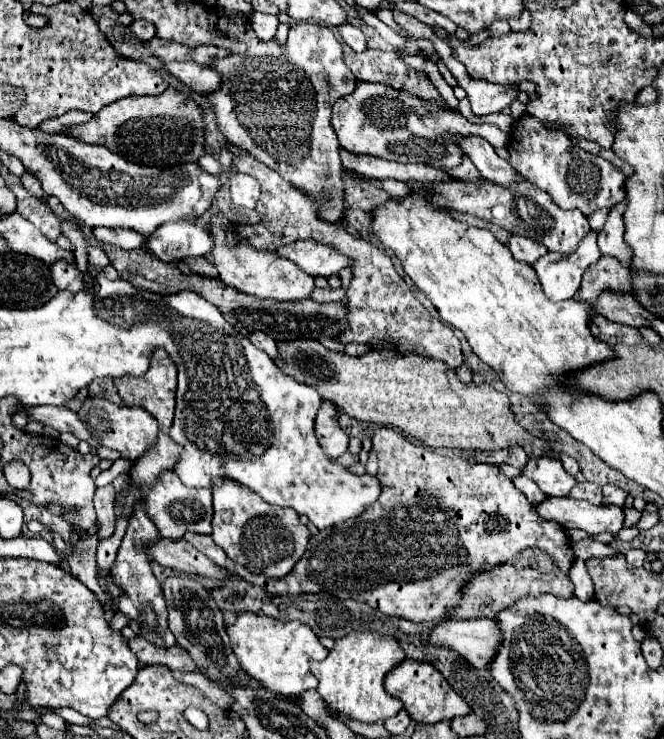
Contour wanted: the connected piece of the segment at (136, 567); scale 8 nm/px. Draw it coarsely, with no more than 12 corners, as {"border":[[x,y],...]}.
{"border":[[145,511],[129,519],[111,567],[119,611],[153,645],[175,643],[145,547],[159,539]]}

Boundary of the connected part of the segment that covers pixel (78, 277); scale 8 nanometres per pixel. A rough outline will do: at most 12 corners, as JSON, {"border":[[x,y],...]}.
{"border":[[65,259],[51,267],[57,289],[83,291],[83,275]]}

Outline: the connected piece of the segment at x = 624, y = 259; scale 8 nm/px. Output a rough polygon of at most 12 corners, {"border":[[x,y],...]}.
{"border":[[625,201],[609,211],[597,237],[603,255],[629,267],[633,253],[623,239]]}

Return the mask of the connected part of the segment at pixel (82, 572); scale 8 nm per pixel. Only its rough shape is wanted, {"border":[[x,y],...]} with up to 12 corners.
{"border":[[97,535],[69,549],[71,575],[100,603],[109,598],[97,581]]}

